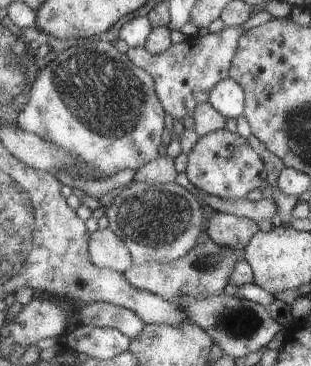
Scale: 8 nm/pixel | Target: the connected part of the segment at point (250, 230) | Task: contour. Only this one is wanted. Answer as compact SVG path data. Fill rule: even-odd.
M220 211L213 212L207 224L207 234L210 238L218 246L232 250L243 250L258 231L258 223L254 219Z

